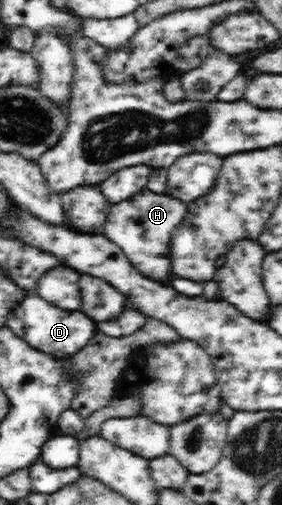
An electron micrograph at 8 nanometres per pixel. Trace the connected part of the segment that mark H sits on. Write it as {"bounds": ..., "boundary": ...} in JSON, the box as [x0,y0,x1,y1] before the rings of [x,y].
{"bounds":[103,189,187,282],"boundary":[[[142,189],[130,199],[111,204],[103,225],[103,233],[110,237],[130,259],[130,263],[144,275],[154,281],[168,282],[170,275],[170,239],[187,213],[187,204],[168,195],[156,195],[148,189]]]}

